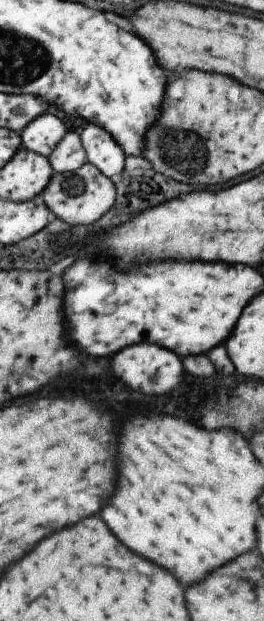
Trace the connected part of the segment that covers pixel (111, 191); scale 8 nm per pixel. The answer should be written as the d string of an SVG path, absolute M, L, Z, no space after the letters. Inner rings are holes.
M87 163L72 173L55 173L41 196L53 217L60 218L69 224L93 224L105 214L115 202L116 188L114 183L96 166Z

